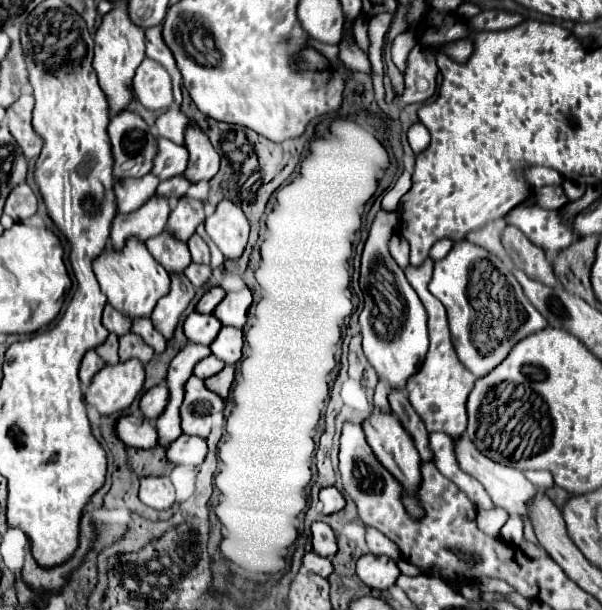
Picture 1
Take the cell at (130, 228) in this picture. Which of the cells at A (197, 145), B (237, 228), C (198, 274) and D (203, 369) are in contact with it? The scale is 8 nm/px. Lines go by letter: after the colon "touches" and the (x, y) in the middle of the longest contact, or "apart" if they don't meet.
A: apart
B: apart
C: apart
D: apart

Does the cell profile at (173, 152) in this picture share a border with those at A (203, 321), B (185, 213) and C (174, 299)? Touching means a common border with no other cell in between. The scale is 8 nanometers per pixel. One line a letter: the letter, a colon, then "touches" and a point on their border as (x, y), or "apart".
A: apart
B: apart
C: apart

